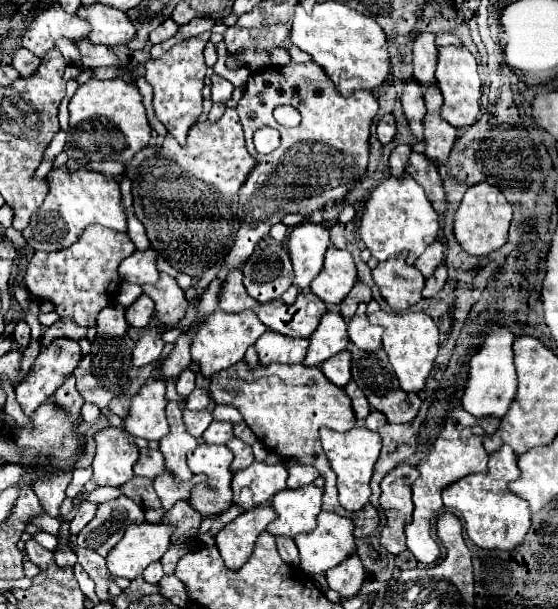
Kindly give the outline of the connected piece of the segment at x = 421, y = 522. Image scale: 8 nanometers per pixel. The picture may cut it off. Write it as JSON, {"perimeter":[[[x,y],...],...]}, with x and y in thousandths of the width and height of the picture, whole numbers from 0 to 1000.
{"perimeter":[[[830,668],[815,672],[808,678],[808,685],[801,688],[787,721],[780,724],[765,757],[758,757],[751,764],[751,783],[740,793],[744,839],[740,839],[737,862],[726,865],[726,878],[729,878],[729,901],[758,928],[776,928],[787,918],[787,911],[790,911],[783,888],[772,882],[772,859],[776,859],[780,846],[787,842],[787,836],[794,833],[790,806],[797,800],[805,800],[808,793],[815,793],[819,787],[830,787],[833,780],[873,777],[876,747],[866,737],[866,714],[848,711],[848,701],[862,701],[873,714],[884,714],[894,704],[894,688],[848,688]]]}

